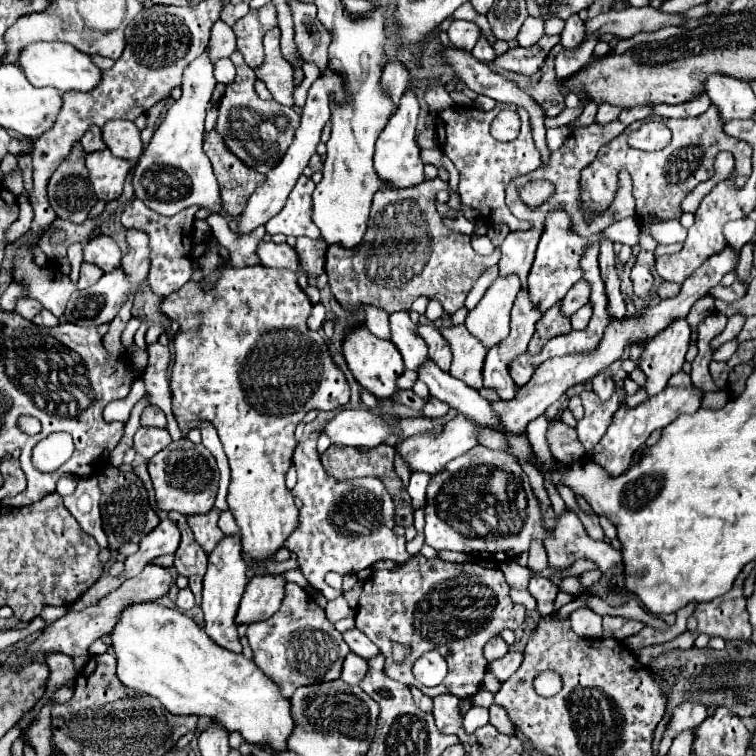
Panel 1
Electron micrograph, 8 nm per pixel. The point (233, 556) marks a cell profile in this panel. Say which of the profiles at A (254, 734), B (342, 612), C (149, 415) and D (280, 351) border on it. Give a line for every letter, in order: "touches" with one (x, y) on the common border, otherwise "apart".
A: touches (218, 644)
B: apart
C: apart
D: touches (240, 542)

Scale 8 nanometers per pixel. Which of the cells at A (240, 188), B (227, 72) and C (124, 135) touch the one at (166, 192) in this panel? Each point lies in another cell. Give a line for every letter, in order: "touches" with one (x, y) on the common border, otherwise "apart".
A: touches (213, 172)
B: touches (213, 73)
C: touches (141, 155)

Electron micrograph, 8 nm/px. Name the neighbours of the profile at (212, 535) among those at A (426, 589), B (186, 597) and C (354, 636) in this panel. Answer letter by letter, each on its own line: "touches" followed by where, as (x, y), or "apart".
A: apart
B: apart
C: apart

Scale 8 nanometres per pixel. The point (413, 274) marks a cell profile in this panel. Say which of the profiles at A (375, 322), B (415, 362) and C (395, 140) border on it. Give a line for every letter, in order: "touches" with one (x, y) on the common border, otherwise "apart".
A: touches (378, 308)
B: touches (398, 311)
C: touches (403, 188)

